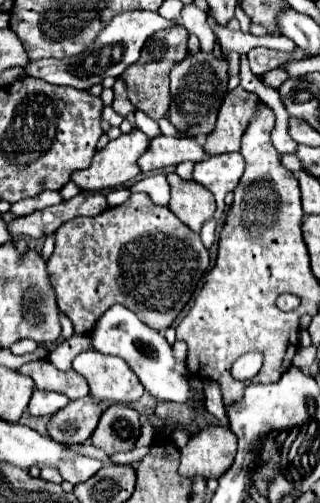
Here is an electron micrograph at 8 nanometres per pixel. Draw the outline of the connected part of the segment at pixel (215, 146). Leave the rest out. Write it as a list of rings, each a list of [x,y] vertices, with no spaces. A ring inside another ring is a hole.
[[[242,87],[230,91],[220,107],[216,129],[210,137],[206,137],[204,149],[210,155],[240,151],[240,139],[244,129],[250,123],[250,117],[256,113],[258,95],[248,93]]]

